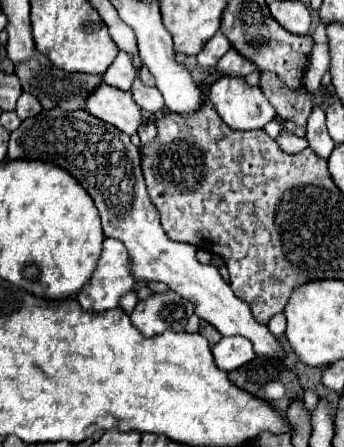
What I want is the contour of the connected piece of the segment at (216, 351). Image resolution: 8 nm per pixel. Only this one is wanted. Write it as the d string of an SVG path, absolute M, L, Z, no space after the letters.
M223 337L211 351L215 357L215 365L223 371L239 369L255 357L251 341L245 337Z

